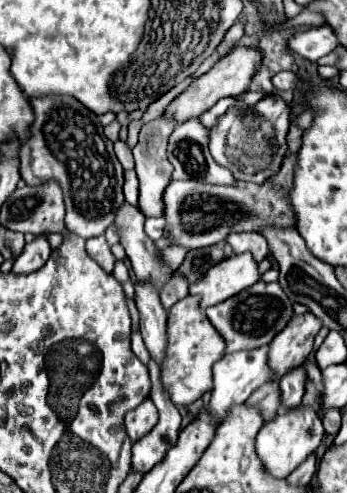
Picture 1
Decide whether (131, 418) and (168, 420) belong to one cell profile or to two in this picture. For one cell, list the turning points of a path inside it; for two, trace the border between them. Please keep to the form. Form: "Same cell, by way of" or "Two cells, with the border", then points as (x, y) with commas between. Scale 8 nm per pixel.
Two cells, with the border (134, 443), (141, 440), (143, 436), (149, 434), (149, 432), (151, 432), (151, 430), (155, 428), (158, 422), (158, 410), (156, 404), (149, 397)

